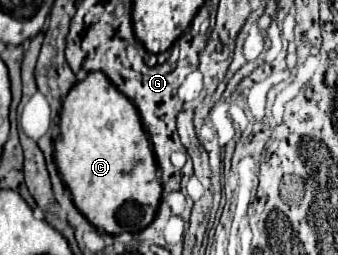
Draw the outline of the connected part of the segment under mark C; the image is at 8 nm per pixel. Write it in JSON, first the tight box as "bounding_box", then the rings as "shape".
{"bounding_box":[54,71,162,235],"shape":[[[94,71],[64,97],[58,127],[60,135],[54,141],[56,165],[80,213],[96,229],[104,229],[110,235],[146,229],[156,217],[162,183],[158,181],[156,157],[134,103],[102,71]]]}

